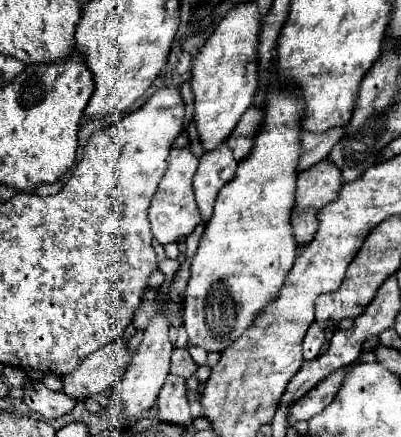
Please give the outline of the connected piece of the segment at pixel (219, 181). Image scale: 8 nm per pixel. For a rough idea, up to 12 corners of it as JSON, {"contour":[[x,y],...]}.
{"contour":[[227,144],[201,156],[193,176],[203,224],[219,190],[233,180],[237,160]]}

